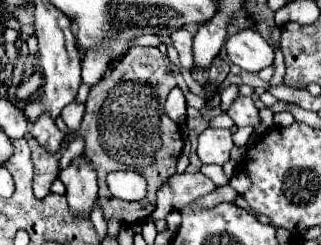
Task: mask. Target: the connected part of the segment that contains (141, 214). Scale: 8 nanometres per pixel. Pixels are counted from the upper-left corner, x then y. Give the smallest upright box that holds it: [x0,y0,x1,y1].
[78,46,184,226]

